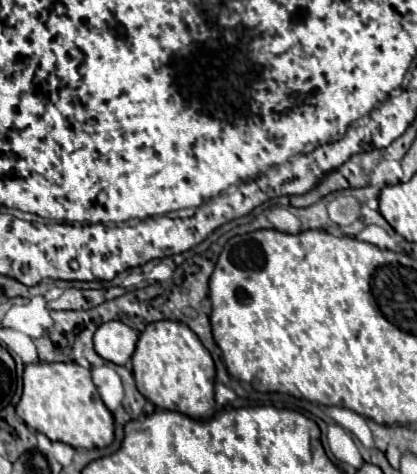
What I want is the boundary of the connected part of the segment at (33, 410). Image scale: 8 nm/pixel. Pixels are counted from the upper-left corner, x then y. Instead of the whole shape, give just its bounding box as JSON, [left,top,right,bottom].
[16,364,114,448]

